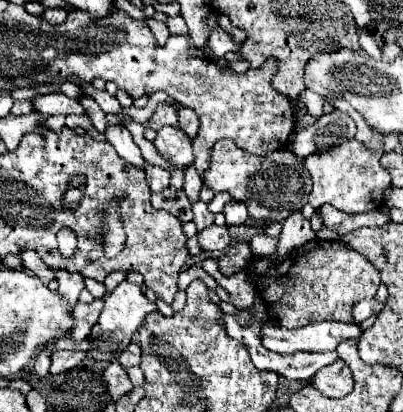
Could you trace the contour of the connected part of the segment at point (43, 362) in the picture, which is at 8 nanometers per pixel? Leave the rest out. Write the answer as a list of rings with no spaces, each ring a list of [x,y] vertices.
[[[40,351],[34,359],[34,371],[38,377],[46,377],[48,375],[48,367],[50,367],[50,355],[46,351]]]

